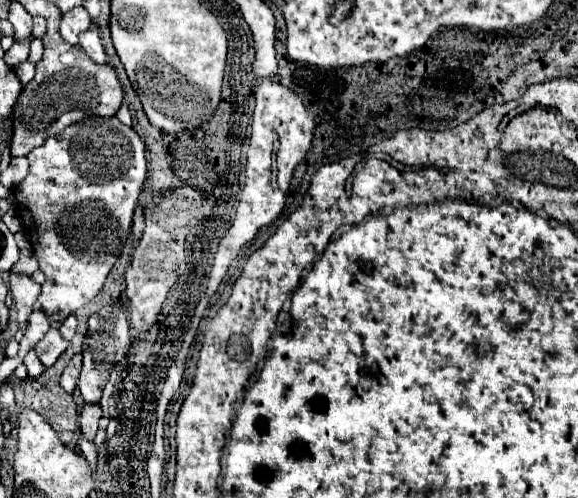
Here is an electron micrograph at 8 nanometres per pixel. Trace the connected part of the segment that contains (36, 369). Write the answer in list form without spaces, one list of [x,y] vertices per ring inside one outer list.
[[[31,350],[31,352],[25,356],[23,364],[25,364],[25,368],[27,368],[29,378],[37,378],[37,376],[41,376],[41,374],[43,374],[43,370],[45,370],[45,366],[43,366],[43,364],[41,364],[41,360],[37,358],[35,350]]]

